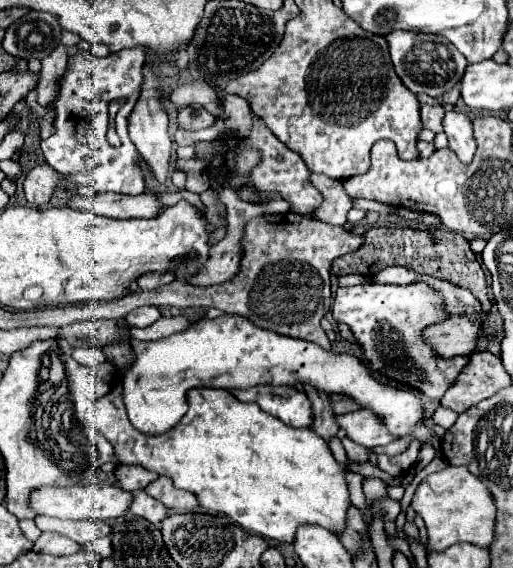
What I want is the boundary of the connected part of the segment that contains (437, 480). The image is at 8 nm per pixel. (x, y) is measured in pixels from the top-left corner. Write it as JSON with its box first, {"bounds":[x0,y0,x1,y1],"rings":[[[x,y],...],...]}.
{"bounds":[412,466,496,552],"rings":[[[448,466],[424,478],[412,498],[412,508],[422,516],[428,530],[428,548],[442,552],[460,542],[488,548],[494,542],[496,504],[490,490],[468,472],[466,466]]]}

